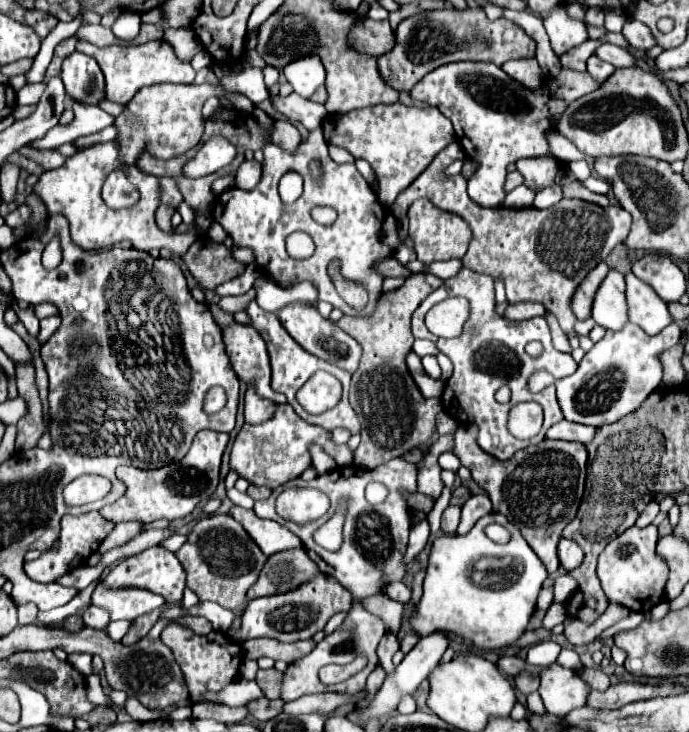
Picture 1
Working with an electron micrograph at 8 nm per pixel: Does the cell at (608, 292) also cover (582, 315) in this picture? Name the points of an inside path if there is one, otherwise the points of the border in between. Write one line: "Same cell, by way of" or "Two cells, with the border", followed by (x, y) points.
Two cells, with the border (592, 318), (591, 311), (593, 308), (594, 296), (597, 294), (598, 288), (601, 286), (602, 280), (605, 280), (605, 277), (609, 274), (610, 269)

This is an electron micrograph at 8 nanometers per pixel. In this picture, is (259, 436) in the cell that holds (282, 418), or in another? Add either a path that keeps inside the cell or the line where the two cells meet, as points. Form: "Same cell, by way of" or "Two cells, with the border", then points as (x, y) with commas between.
Same cell, by way of (271, 426)

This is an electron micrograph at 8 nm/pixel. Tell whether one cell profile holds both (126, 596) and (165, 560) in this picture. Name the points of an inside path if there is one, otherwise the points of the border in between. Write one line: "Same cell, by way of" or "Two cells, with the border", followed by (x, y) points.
Two cells, with the border (103, 580), (106, 586), (110, 588), (133, 586), (154, 591), (162, 595), (166, 602)

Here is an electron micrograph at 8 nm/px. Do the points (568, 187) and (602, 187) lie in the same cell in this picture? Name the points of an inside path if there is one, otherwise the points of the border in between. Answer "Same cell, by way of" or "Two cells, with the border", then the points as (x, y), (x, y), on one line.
Two cells, with the border (583, 182), (585, 187), (592, 191), (592, 193), (598, 193), (598, 195), (606, 195)

